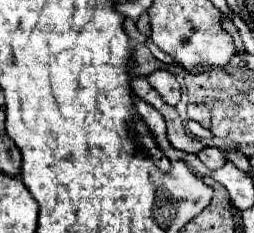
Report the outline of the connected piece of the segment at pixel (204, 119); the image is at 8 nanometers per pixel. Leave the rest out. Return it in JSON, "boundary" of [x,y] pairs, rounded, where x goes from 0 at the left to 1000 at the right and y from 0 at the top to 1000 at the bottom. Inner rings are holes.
{"boundary":[[[744,451],[736,459],[736,502],[752,511],[752,519],[776,519],[776,528],[791,528],[799,545],[823,545],[831,536],[831,511],[823,511],[823,476],[815,476],[815,459],[807,451]]]}

